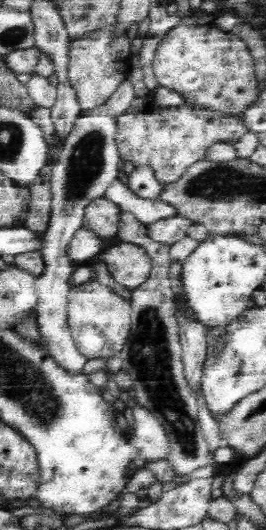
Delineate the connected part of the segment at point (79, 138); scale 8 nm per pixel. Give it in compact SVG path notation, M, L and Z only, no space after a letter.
M125 77L103 107L85 111L77 118L58 155L57 163L50 167L50 216L39 249L43 256L45 271L35 280L38 297L35 309L38 311L39 330L42 331L45 347L67 374L81 374L88 359L75 347L68 329L67 296L71 289L70 281L74 269L66 249L75 232L82 228L85 207L101 198L107 187L117 180L121 161L115 141L115 117L122 114L134 99L135 89L131 81Z

